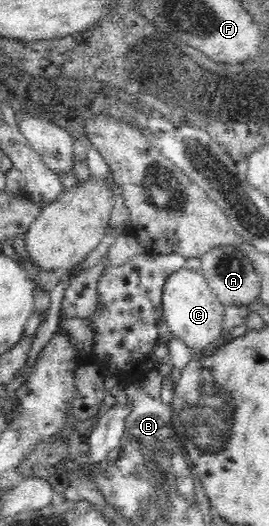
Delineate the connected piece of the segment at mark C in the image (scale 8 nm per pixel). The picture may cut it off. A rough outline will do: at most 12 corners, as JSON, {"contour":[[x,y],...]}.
{"contour":[[200,271],[163,283],[163,318],[195,355],[223,340],[224,305]]}

